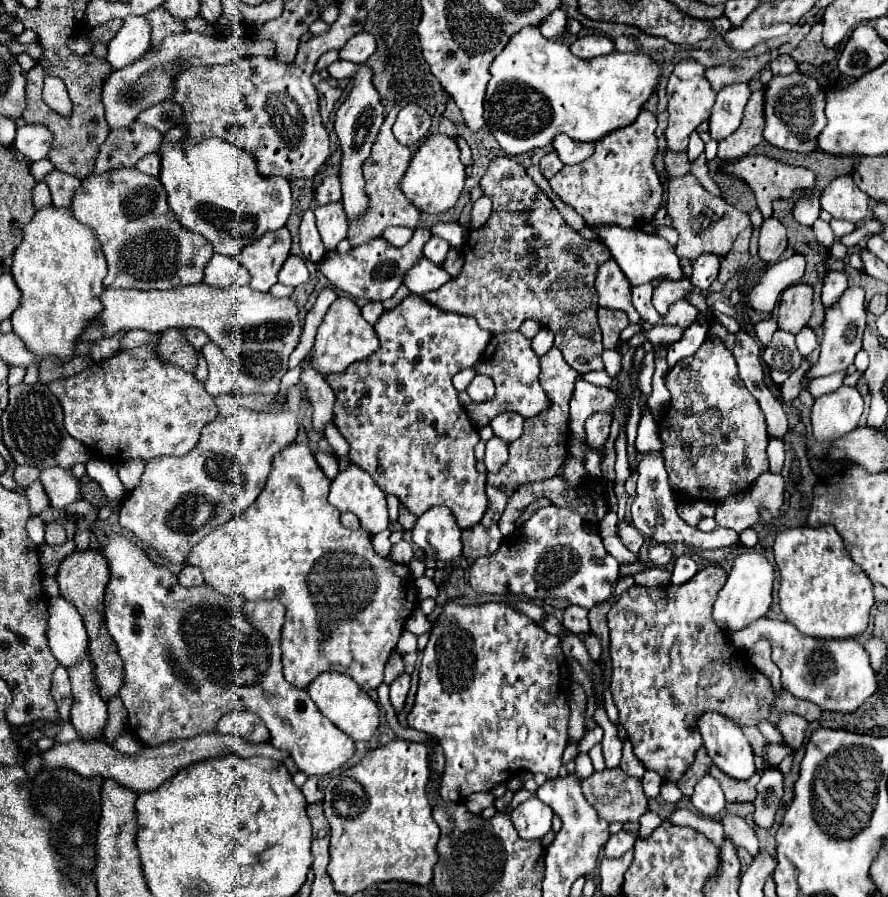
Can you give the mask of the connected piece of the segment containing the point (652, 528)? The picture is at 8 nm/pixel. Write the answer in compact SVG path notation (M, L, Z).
M658 451L642 453L638 461L638 495L632 503L632 525L656 541L658 545L686 545L694 549L732 549L738 545L738 533L734 529L716 527L712 533L702 533L700 529L690 527L676 513L676 497L668 485L668 473L664 469L664 457Z

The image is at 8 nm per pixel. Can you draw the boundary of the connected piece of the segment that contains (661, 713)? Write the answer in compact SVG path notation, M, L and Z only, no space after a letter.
M710 565L682 585L632 585L620 595L607 614L610 656L614 665L610 689L620 713L620 725L626 729L634 755L642 761L642 765L656 771L666 781L678 781L692 765L694 753L702 745L702 737L696 729L698 715L716 711L722 715L732 715L732 721L738 721L740 725L756 725L760 719L768 719L768 709L774 699L770 681L750 665L746 653L736 651L732 641L712 619L712 603L724 583L726 571L720 565Z

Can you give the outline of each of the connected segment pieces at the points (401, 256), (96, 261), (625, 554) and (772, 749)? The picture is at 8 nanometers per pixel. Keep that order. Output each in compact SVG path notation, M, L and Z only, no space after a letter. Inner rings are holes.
M416 227L414 237L404 247L394 247L384 237L376 237L374 241L368 241L366 245L360 245L344 255L330 251L322 265L322 273L332 281L334 287L350 293L352 297L364 297L368 301L386 301L402 285L402 277L406 277L406 269L410 269L410 265L414 265L414 261L422 257L422 249L430 237L432 235L428 229Z
M54 205L40 207L32 221L22 227L22 241L14 251L12 277L22 293L20 307L12 313L14 333L26 343L26 347L38 357L54 355L62 361L68 361L74 355L74 341L100 311L100 295L104 291L102 279L106 277L106 259L98 239L94 237L94 229L90 225L82 225L70 213L70 209L58 209Z
M606 537L604 539L604 547L606 547L606 551L616 559L616 561L626 561L626 563L634 563L634 561L638 561L638 557L634 555L634 553L630 553L624 545L622 545L622 541L620 541L620 537Z
M766 745L764 747L764 755L762 755L762 759L764 759L764 769L768 769L768 767L778 767L778 763L786 757L786 755L790 755L792 753L792 749L780 749L780 745Z

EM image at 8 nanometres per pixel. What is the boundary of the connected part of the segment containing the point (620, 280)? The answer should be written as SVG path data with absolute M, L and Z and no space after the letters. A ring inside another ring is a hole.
M614 259L600 265L596 275L596 291L598 291L598 305L608 309L622 309L628 313L630 324L640 321L638 311L632 307L630 299L630 281L616 265Z

